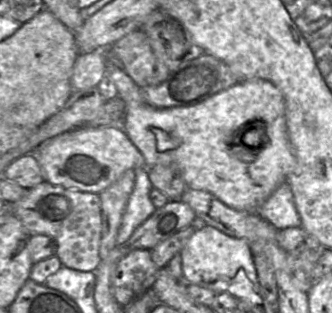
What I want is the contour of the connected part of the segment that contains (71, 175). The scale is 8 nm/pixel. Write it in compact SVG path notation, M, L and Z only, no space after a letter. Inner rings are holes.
M119 125L80 126L49 139L31 154L35 155L47 182L97 194L124 171L146 167L145 158Z

